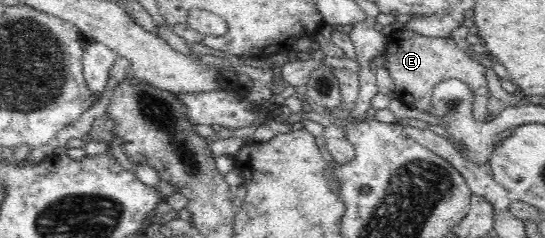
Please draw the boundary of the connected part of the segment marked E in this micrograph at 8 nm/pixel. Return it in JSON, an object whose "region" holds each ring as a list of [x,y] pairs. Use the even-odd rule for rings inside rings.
{"region":[[[404,28],[388,37],[384,50],[386,58],[384,67],[387,68],[395,84],[398,98],[407,105],[418,110],[429,112],[431,108],[431,92],[439,82],[449,78],[458,78],[470,85],[473,90],[472,115],[476,120],[489,119],[488,98],[490,90],[486,82],[486,66],[476,61],[470,52],[460,49],[452,37],[433,38],[417,34]]]}

